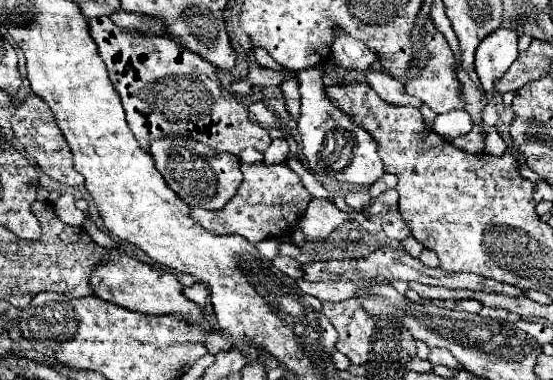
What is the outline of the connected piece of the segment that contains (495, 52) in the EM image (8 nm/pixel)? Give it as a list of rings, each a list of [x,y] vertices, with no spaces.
[[[500,27],[496,33],[486,37],[478,49],[474,59],[474,71],[480,77],[480,83],[486,93],[486,107],[484,107],[484,125],[496,125],[498,111],[494,101],[494,81],[500,79],[506,69],[516,61],[518,57],[518,35],[512,29]]]

